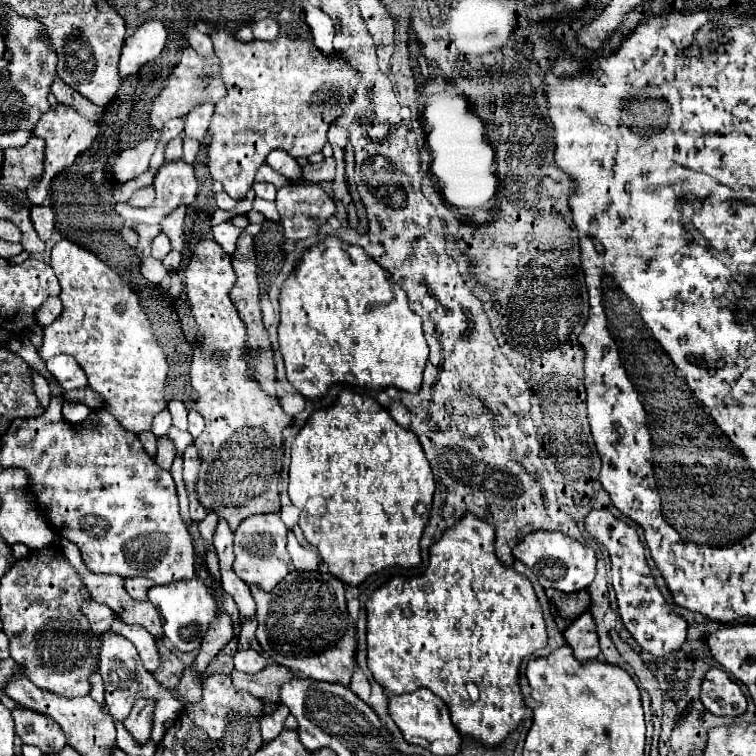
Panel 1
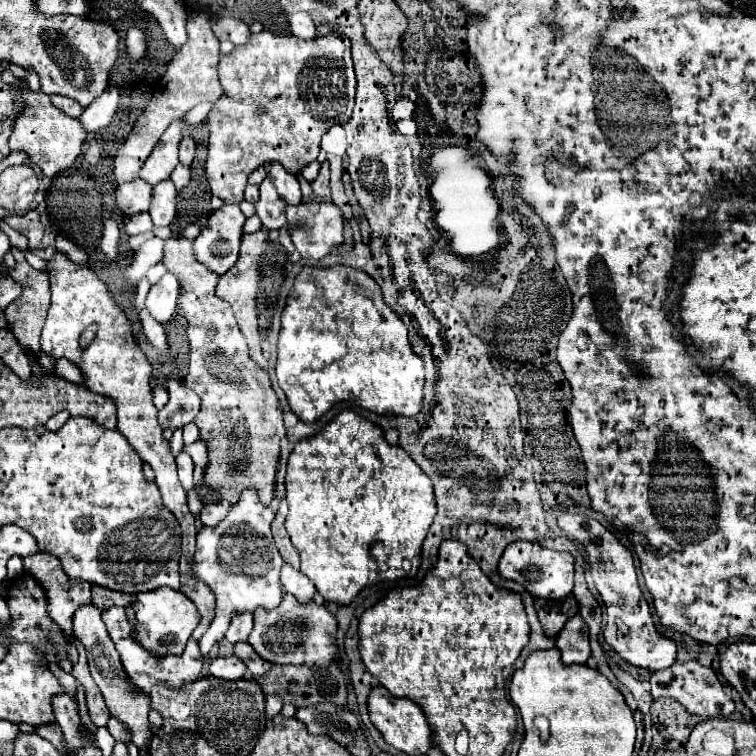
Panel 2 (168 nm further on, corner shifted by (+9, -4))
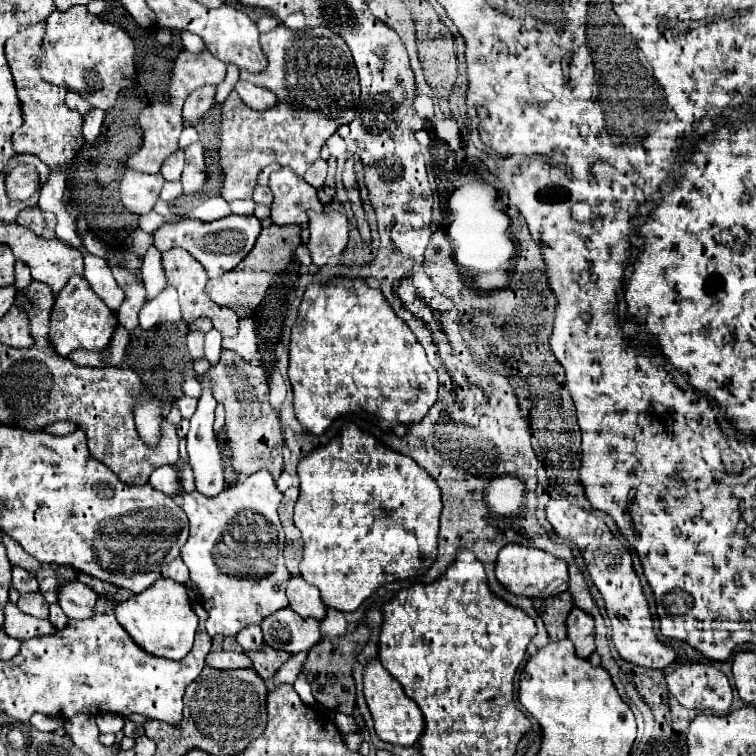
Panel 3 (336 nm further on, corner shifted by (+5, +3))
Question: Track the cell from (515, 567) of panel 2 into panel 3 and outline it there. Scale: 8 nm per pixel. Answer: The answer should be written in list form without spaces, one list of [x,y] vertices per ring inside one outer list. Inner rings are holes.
[[[510,543],[500,549],[496,561],[496,579],[512,593],[526,597],[550,597],[568,591],[568,563],[536,547]]]

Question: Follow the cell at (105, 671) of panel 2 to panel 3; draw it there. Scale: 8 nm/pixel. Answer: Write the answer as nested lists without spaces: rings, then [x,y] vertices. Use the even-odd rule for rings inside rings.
[[[70,581],[60,587],[58,603],[68,619],[90,619],[90,615],[94,615],[96,601],[98,593],[82,581]]]

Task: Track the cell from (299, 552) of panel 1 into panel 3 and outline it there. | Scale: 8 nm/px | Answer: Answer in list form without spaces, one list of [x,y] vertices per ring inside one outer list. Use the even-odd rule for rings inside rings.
[[[300,575],[290,577],[286,595],[290,599],[290,607],[302,615],[302,617],[314,617],[314,619],[324,619],[326,607],[318,595],[318,589],[310,583],[306,583]]]

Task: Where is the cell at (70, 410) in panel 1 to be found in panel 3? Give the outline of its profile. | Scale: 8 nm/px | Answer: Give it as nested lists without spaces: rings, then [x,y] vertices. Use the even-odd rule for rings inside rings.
[[[56,421],[56,423],[50,423],[50,425],[46,425],[44,429],[48,431],[48,433],[54,433],[54,435],[68,435],[70,431],[74,431],[74,427],[76,427],[76,423],[72,423],[72,421]]]

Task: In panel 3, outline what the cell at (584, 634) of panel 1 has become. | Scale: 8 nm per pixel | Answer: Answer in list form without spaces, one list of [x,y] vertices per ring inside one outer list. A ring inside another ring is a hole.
[[[574,607],[566,621],[568,639],[576,647],[576,655],[588,659],[594,651],[594,619],[586,611]]]

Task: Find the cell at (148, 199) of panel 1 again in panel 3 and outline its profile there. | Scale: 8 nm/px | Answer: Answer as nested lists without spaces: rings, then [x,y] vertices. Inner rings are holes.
[[[126,171],[120,181],[120,199],[128,211],[136,215],[146,215],[158,201],[162,185],[164,179],[160,173],[146,175],[138,171]]]

